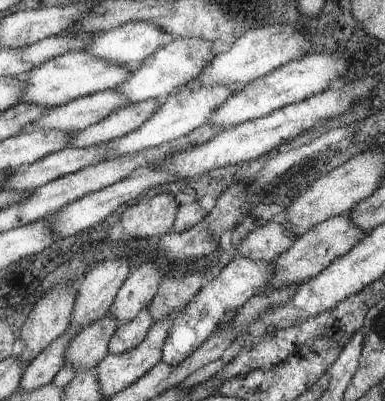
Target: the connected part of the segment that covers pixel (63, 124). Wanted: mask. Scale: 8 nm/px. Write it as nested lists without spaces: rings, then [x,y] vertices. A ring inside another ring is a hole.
[[[107,89],[71,102],[50,108],[36,123],[35,128],[80,131],[101,122],[119,107],[131,104],[117,89]]]

